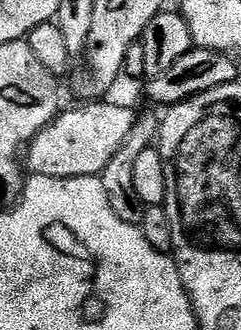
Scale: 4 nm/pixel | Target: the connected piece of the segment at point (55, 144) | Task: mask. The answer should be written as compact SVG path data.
M90 100L87 106L78 106L75 110L63 109L25 147L25 169L31 175L53 178L92 178L101 175L102 170L108 168L108 160L120 152L120 144L128 140L128 132L132 132L136 121L135 111L106 101L110 100Z

